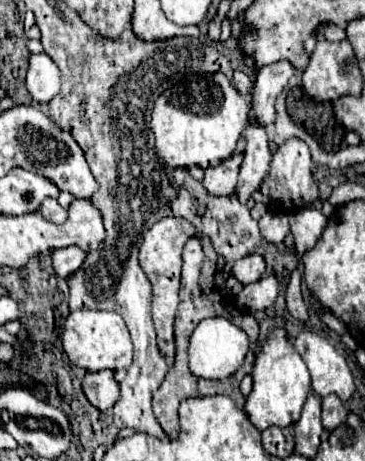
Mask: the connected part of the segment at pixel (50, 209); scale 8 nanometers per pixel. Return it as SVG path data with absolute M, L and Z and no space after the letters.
M45 198L45 200L43 200L43 204L41 204L41 214L43 214L47 220L55 222L55 224L61 224L61 222L67 220L67 210L61 208L55 198Z

